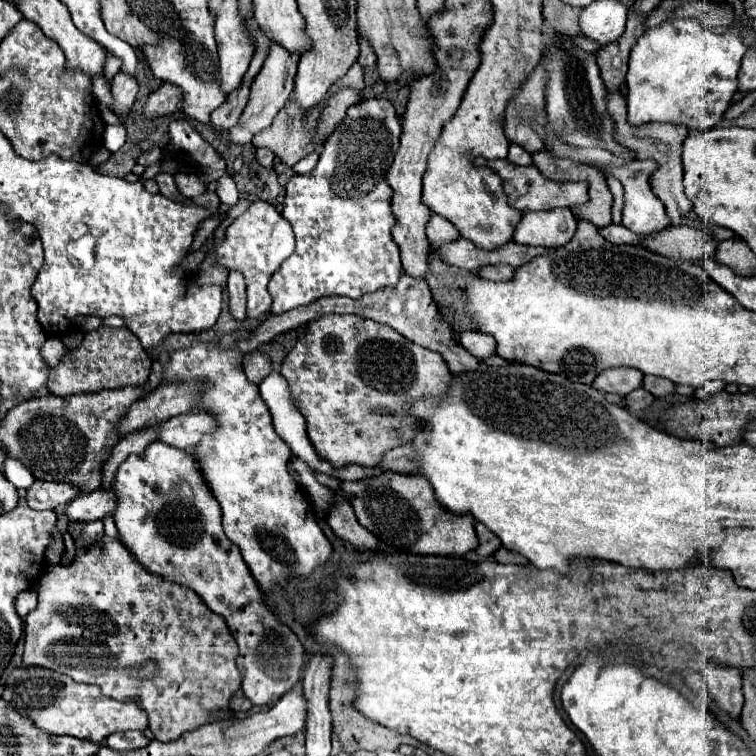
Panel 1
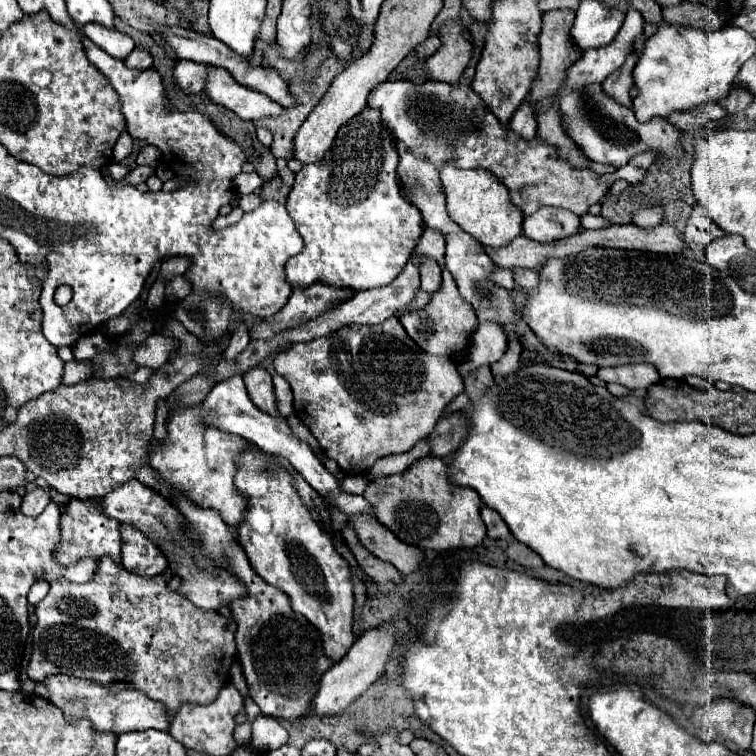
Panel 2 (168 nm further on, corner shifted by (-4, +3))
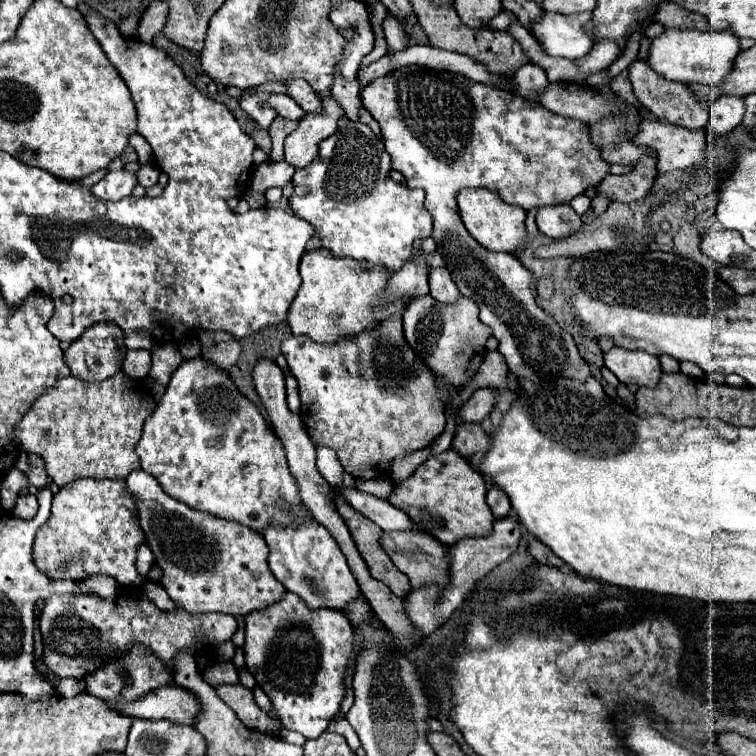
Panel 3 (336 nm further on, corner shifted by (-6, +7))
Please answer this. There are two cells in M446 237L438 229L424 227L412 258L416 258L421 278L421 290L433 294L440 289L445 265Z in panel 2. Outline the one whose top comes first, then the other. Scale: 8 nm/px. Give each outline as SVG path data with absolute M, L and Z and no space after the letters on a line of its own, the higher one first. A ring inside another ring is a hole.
M424 227L422 236L418 240L414 252L417 255L429 256L429 259L438 262L441 266L445 265L446 237L438 229Z
M413 252L412 258L416 258L416 265L419 268L421 290L430 295L439 290L442 284L443 266L429 259L429 256L418 256L416 252Z

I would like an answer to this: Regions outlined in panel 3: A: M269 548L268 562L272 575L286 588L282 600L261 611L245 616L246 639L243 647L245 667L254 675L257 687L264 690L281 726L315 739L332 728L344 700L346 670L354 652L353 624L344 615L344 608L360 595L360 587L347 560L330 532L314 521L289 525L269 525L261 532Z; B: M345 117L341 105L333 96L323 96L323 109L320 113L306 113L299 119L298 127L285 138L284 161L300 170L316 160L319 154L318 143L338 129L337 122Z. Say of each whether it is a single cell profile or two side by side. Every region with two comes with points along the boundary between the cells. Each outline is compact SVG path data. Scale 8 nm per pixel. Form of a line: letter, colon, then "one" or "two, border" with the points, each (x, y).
A: two, border (287, 592), (292, 591), (312, 608), (334, 607), (342, 611)
B: one

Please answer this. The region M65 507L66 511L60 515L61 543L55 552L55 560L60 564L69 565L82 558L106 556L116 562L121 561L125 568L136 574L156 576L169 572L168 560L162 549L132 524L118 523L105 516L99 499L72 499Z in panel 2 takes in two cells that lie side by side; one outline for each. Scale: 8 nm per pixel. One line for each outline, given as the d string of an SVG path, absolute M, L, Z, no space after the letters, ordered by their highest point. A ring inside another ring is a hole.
M72 499L65 506L66 511L60 515L61 543L55 552L55 560L60 564L69 565L82 558L111 557L114 561L121 561L120 523L108 518L102 513L99 499Z
M120 523L121 562L125 568L136 574L156 576L169 572L167 557L161 548L144 536L132 524Z

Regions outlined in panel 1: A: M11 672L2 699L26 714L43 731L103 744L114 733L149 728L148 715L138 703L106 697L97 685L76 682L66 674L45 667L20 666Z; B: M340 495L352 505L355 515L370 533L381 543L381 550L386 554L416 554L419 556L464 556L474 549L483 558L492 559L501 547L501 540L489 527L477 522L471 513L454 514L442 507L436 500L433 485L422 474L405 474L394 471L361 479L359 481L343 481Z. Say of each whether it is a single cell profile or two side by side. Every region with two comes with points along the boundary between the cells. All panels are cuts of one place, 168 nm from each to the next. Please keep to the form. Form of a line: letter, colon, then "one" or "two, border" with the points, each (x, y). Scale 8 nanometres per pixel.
A: one
B: two, border (476, 521), (474, 523), (475, 535), (478, 540), (476, 549)

